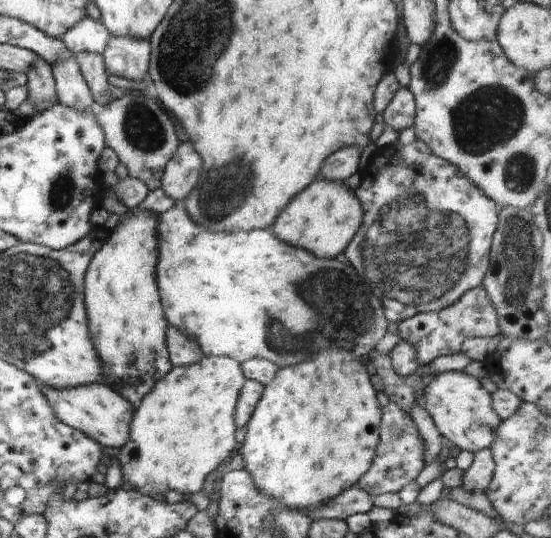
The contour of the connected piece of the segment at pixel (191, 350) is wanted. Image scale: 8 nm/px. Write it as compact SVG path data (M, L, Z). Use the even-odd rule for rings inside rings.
M168 325L165 334L166 348L173 367L198 364L204 353L194 339L188 339L177 328Z

